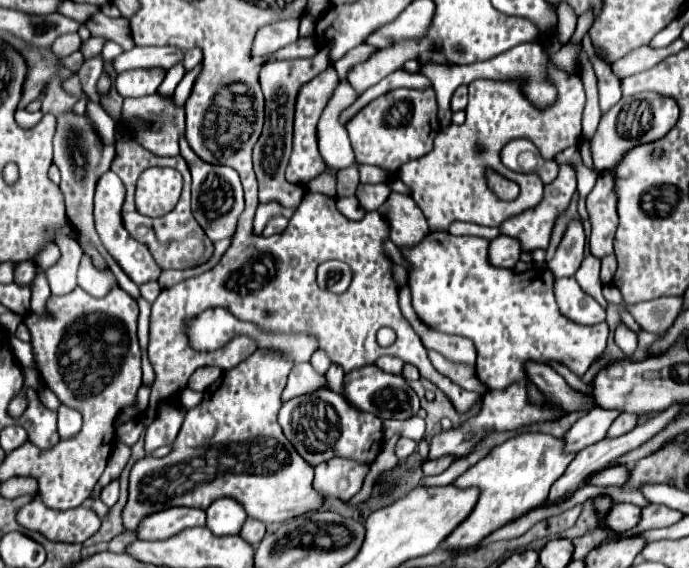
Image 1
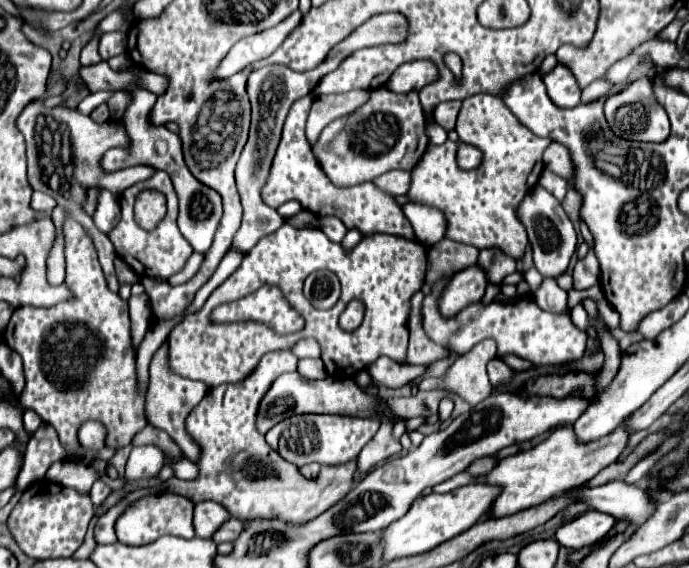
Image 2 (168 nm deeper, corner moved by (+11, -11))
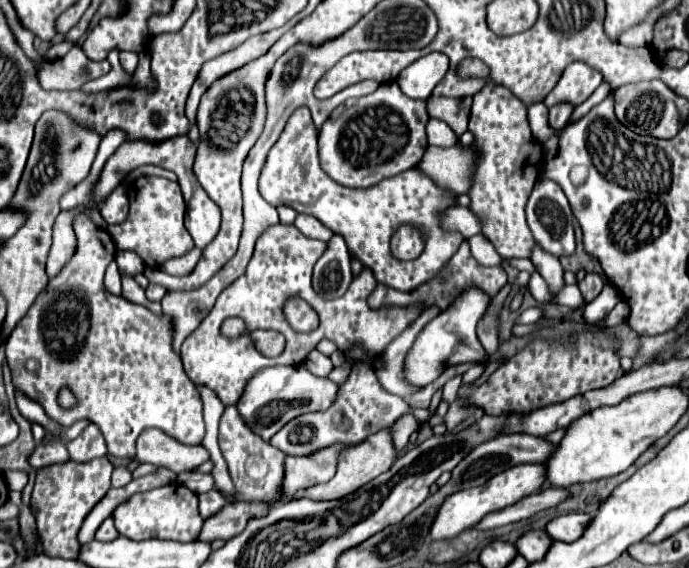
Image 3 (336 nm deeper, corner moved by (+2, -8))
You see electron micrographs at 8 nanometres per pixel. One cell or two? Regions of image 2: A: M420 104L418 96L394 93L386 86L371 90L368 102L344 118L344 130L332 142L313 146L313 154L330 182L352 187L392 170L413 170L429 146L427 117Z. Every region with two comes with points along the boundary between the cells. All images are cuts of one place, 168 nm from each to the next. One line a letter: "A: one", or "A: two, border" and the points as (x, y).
A: one

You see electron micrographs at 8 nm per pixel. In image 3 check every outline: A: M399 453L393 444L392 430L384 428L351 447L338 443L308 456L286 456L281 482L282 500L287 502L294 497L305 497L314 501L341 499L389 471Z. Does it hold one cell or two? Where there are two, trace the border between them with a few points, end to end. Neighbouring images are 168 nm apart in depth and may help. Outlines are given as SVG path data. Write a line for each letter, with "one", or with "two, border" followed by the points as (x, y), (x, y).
A: two, border (347, 447), (337, 457), (336, 469), (332, 477), (324, 482), (301, 488), (295, 496)

